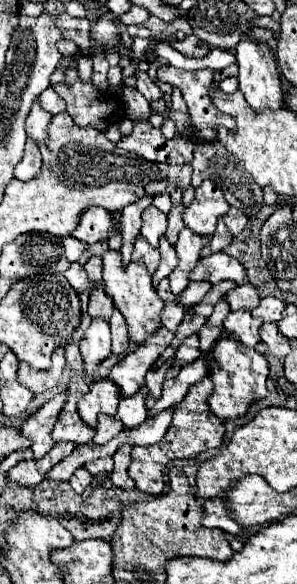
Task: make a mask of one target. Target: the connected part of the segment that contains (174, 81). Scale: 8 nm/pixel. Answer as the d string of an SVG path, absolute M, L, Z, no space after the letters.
M161 66L157 70L157 78L161 82L177 86L183 92L183 98L189 106L193 130L199 140L213 140L217 124L233 130L233 118L229 118L229 114L219 112L209 98L209 86L213 84L213 70L191 72L173 66Z

